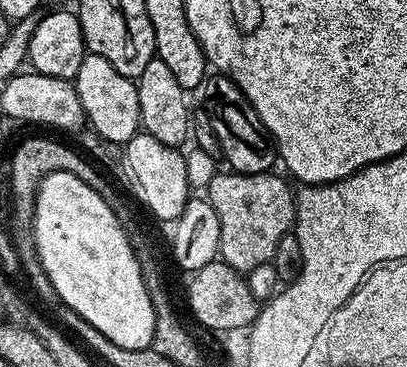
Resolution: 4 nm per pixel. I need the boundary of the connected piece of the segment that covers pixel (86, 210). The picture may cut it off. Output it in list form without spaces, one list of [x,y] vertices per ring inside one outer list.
[[[51,171],[38,183],[33,200],[36,251],[53,289],[60,295],[62,306],[76,311],[93,325],[93,329],[109,337],[113,345],[121,345],[121,349],[145,349],[153,341],[154,307],[121,219],[115,216],[114,209],[105,200],[102,194],[73,173]]]

